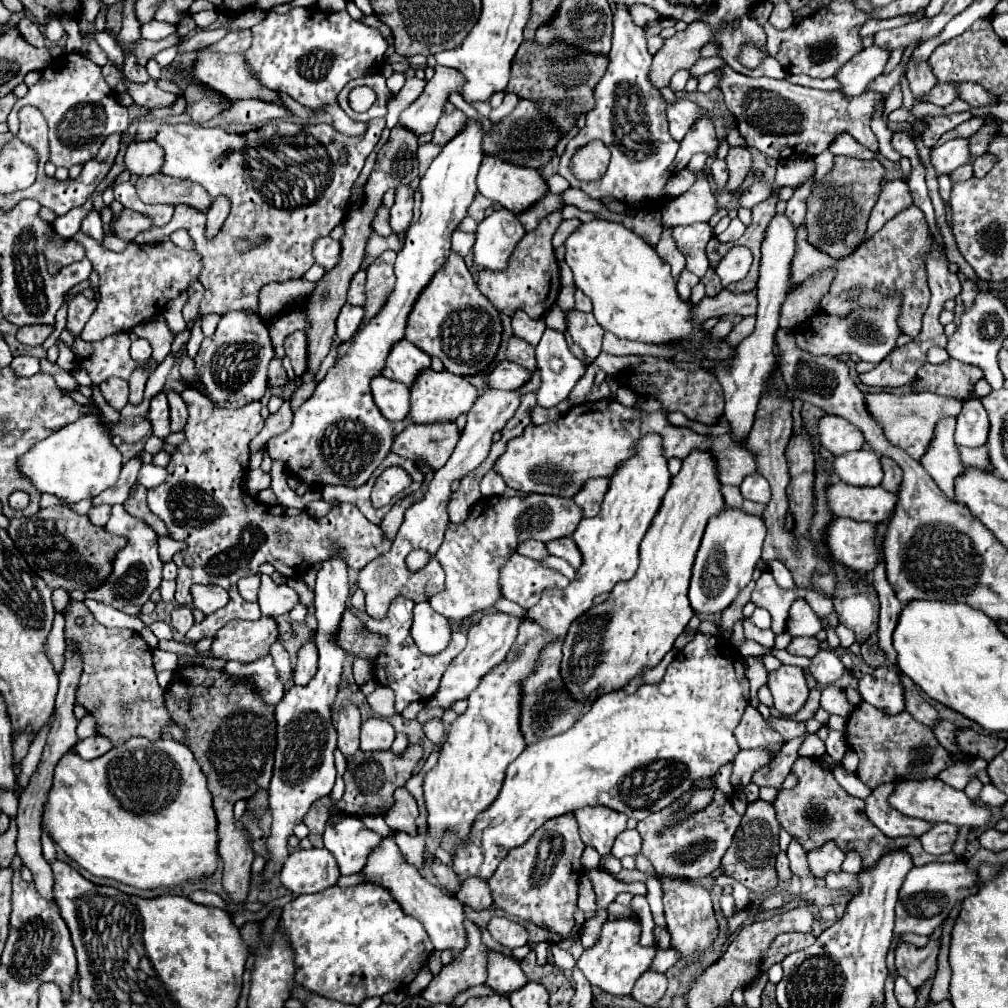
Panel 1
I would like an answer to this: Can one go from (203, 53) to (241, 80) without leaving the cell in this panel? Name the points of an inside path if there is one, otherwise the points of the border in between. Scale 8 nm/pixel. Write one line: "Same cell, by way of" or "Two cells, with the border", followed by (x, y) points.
Same cell, by way of (219, 71)

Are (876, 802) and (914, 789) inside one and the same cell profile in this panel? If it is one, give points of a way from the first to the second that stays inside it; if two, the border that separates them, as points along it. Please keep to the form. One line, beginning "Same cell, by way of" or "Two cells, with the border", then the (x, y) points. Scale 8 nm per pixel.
Two cells, with the border (895, 783), (893, 794), (889, 797), (890, 806), (893, 806), (896, 810), (899, 810), (899, 813), (905, 814), (907, 817), (921, 818), (933, 823)

